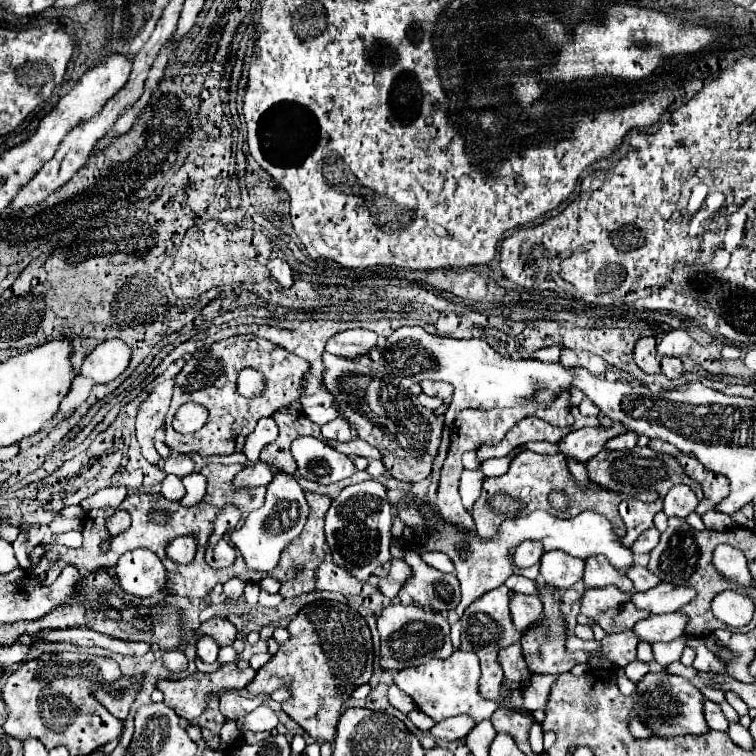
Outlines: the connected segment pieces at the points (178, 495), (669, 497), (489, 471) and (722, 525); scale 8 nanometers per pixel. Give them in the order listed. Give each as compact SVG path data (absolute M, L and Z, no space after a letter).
M166 476L164 482L162 482L160 494L162 494L166 500L170 500L170 502L180 502L180 500L184 498L186 490L184 490L184 484L182 484L180 478L176 478L176 476Z
M686 484L674 486L664 498L664 514L666 516L686 518L690 512L696 510L696 506L698 506L698 498Z
M508 454L504 458L496 458L496 460L486 460L482 464L482 472L486 476L500 476L510 468L510 462L516 458L516 454Z
M714 510L702 514L702 522L710 530L728 530L732 526L732 520L730 520L728 514L720 514L720 512L714 512Z

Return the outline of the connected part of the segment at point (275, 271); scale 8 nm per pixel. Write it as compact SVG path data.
M270 260L268 262L268 270L274 276L274 280L282 286L282 288L290 288L292 286L292 270L284 260Z

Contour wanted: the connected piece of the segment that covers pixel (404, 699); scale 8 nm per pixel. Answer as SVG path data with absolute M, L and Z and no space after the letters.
M392 684L392 686L388 688L388 700L390 700L390 704L392 704L394 708L398 708L398 710L404 712L404 714L408 714L408 712L414 710L414 700L412 700L406 692L398 690L396 684Z

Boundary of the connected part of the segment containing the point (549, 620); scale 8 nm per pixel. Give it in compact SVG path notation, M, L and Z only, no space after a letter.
M544 584L544 586L538 586L538 596L544 604L542 612L544 612L544 622L538 622L538 624L532 624L530 628L526 628L522 632L522 638L520 638L520 646L522 646L522 656L526 660L526 666L532 674L564 674L564 672L570 672L578 662L580 658L580 652L568 652L566 650L566 622L564 622L564 614L560 610L562 602L560 598L554 596L556 594L556 588L552 588L550 584Z

